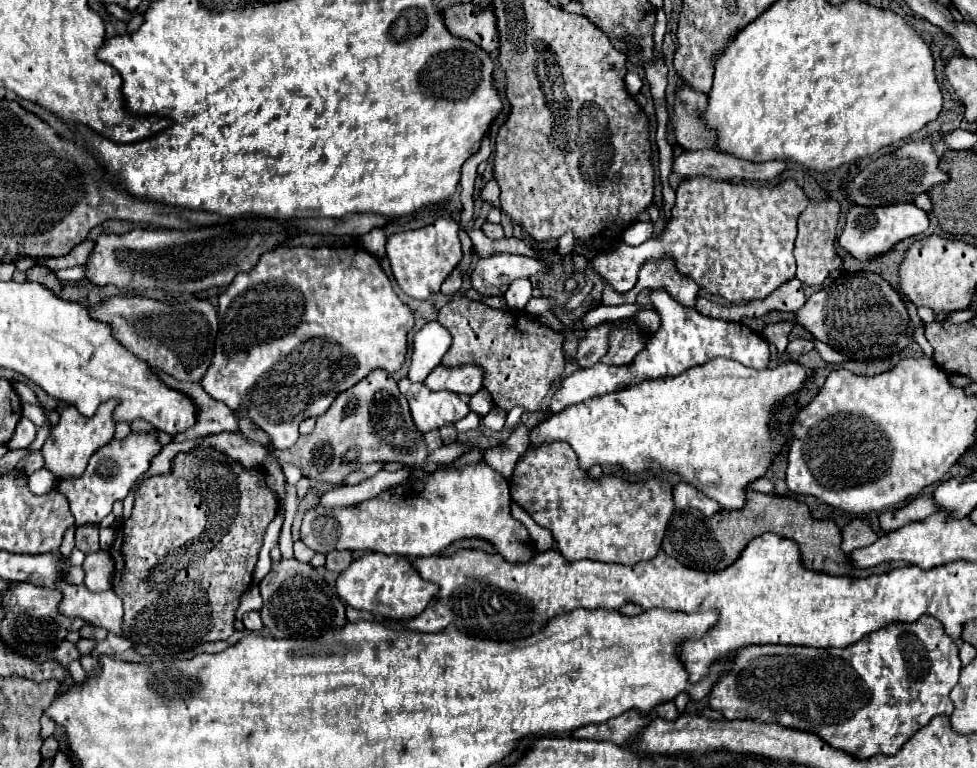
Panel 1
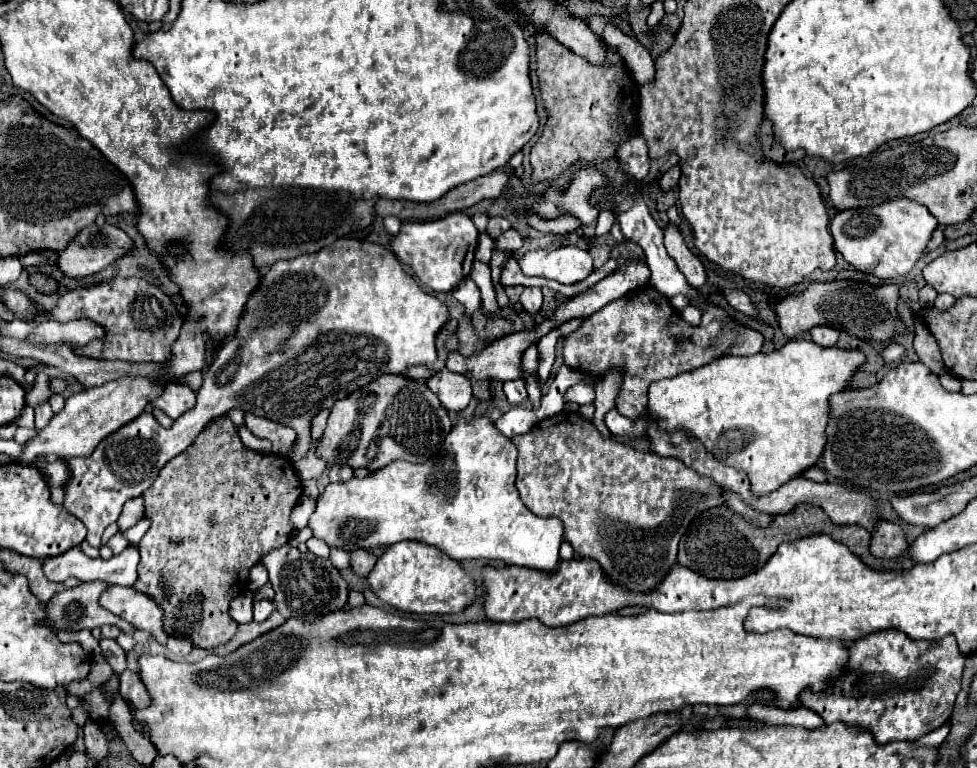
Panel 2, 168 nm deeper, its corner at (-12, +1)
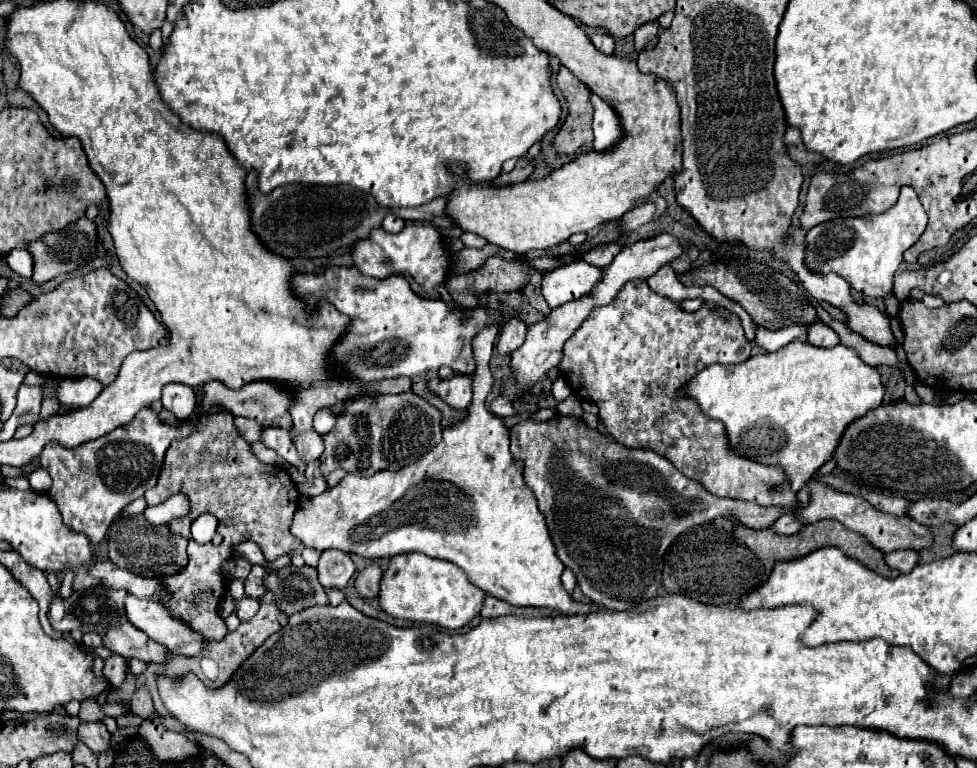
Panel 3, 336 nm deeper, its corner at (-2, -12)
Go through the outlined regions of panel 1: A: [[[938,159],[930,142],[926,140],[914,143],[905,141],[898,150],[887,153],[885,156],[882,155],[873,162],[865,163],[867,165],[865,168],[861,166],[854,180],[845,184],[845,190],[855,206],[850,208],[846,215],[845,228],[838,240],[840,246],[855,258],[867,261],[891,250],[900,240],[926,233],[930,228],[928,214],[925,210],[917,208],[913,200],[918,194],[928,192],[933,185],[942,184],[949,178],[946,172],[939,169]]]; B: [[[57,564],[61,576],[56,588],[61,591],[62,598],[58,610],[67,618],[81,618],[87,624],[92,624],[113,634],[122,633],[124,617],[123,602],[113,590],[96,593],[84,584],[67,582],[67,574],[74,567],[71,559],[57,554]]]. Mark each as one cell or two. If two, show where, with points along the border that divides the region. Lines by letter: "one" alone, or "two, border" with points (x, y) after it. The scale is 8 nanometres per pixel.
A: two, border (912, 201), (888, 205), (855, 205)
B: one

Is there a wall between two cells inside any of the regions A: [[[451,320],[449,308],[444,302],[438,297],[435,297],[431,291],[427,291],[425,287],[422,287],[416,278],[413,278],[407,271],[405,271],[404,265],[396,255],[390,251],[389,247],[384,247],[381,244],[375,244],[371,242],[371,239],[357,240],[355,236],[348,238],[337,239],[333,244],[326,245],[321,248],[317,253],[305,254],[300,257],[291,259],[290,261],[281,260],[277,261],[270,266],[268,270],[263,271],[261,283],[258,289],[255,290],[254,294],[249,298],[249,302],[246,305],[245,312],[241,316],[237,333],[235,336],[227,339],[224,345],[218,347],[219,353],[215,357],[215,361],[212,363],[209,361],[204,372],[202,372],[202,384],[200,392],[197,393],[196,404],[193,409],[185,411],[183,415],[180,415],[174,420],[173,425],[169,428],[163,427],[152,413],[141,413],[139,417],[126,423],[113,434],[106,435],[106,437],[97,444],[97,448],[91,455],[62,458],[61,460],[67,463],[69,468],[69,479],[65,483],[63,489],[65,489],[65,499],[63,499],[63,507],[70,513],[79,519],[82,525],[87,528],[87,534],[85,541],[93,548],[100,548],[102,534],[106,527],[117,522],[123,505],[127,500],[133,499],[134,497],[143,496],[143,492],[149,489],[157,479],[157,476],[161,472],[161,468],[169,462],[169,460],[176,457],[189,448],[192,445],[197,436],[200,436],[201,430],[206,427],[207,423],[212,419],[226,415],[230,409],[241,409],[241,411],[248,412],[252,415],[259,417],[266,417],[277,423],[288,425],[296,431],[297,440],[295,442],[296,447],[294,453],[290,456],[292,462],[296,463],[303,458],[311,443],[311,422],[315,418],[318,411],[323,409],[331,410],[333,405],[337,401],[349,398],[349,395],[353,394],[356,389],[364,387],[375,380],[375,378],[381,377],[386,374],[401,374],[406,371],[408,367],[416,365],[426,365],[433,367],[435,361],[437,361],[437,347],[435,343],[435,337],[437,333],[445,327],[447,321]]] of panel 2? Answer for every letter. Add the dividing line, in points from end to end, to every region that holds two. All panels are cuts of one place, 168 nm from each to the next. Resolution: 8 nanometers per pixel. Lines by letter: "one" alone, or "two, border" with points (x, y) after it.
A: one

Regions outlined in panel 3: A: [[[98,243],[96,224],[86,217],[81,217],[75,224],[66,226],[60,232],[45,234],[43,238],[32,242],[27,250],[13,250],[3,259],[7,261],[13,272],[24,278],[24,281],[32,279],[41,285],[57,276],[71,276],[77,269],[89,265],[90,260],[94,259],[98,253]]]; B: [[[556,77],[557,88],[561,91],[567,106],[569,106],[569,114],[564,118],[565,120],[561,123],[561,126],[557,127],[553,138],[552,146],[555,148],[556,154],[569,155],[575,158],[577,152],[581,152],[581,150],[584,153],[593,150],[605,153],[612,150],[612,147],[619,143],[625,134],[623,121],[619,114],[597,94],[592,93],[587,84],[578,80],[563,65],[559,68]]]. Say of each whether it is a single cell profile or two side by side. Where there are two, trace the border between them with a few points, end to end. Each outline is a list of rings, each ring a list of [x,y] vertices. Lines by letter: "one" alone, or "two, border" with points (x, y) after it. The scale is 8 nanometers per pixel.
A: two, border (27, 249), (33, 259), (32, 278)
B: two, border (591, 92), (590, 101), (593, 108), (591, 131), (593, 134), (592, 147), (594, 149)

